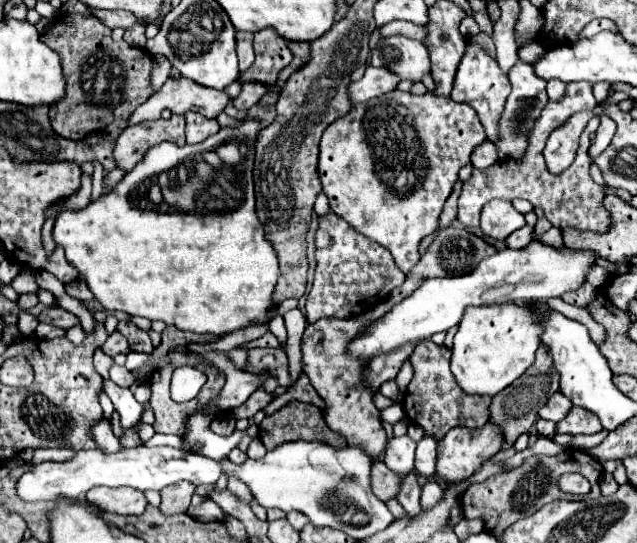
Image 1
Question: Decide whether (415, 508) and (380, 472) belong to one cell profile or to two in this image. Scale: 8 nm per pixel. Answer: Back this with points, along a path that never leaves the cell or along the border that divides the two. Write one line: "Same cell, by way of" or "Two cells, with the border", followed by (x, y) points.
Two cells, with the border (396, 498), (399, 495), (401, 486), (403, 485), (404, 477)

